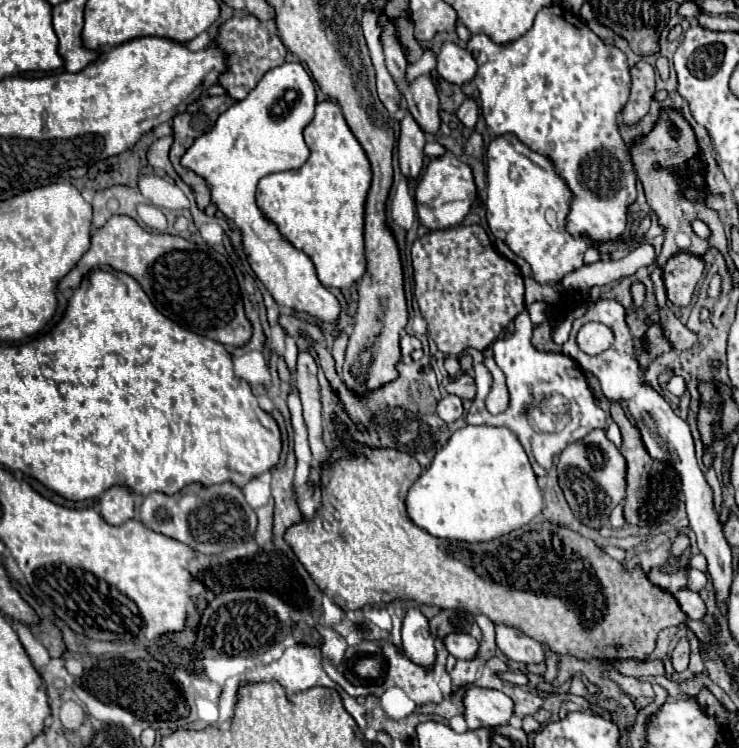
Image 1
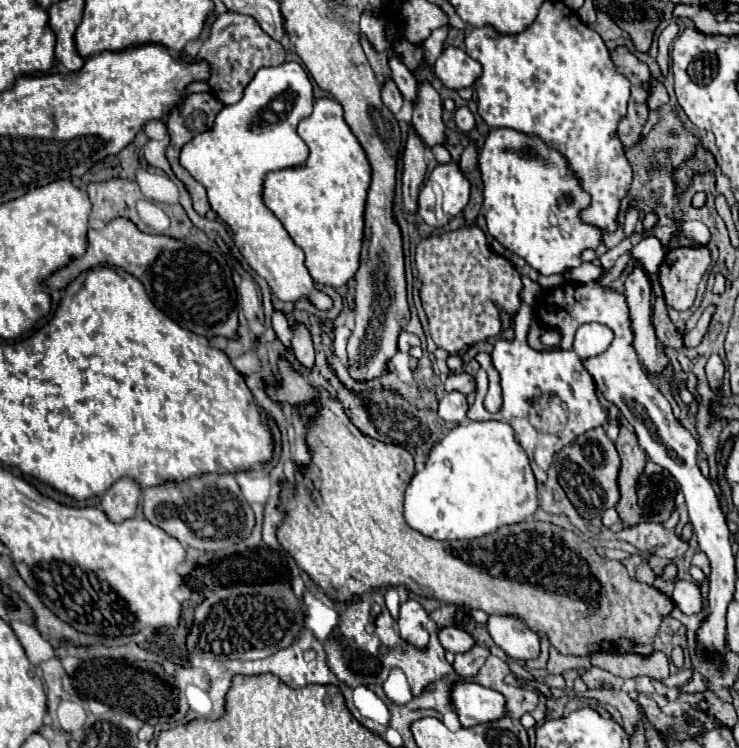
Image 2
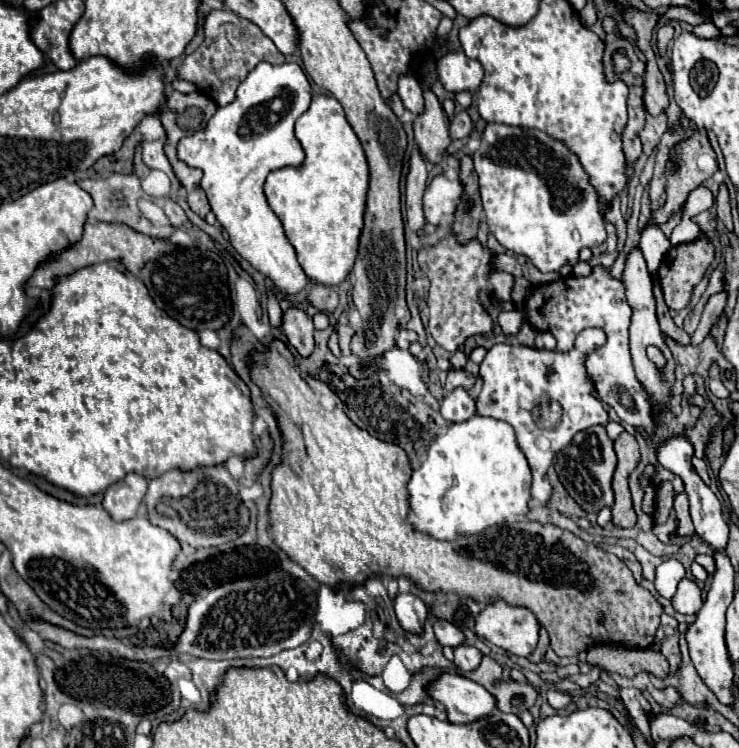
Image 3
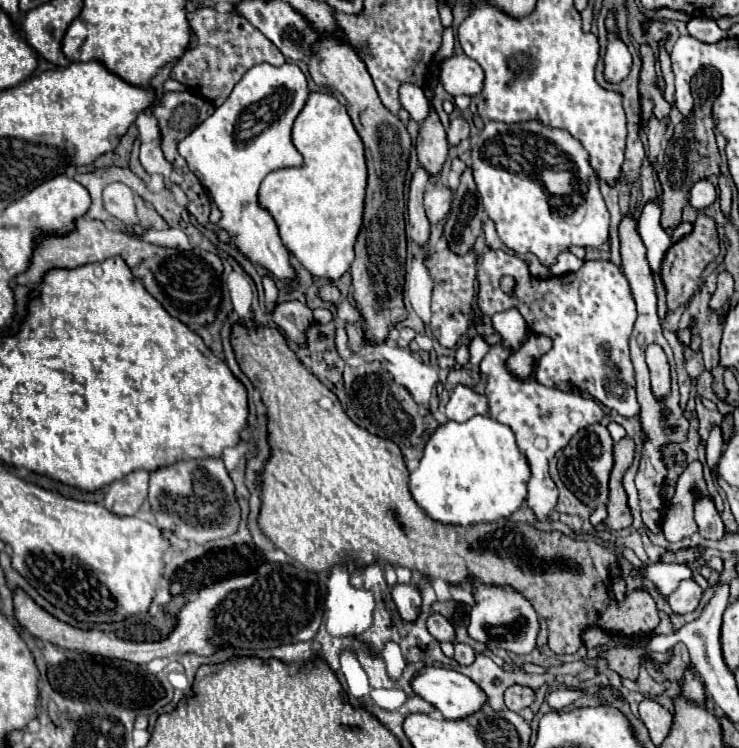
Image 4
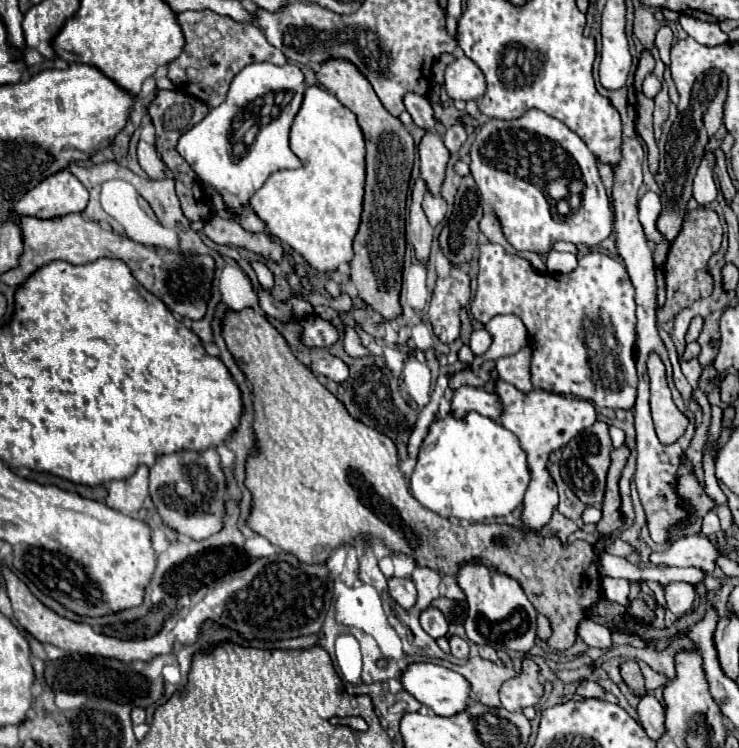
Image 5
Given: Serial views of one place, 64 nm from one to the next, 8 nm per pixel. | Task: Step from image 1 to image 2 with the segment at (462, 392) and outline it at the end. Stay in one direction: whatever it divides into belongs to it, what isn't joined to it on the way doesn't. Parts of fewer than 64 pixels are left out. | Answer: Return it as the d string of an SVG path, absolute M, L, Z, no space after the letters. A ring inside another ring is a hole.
M462 372L462 374L450 374L446 384L444 384L444 388L446 388L446 392L454 392L456 390L456 392L468 396L470 392L474 392L476 384L474 384L474 378L470 374Z

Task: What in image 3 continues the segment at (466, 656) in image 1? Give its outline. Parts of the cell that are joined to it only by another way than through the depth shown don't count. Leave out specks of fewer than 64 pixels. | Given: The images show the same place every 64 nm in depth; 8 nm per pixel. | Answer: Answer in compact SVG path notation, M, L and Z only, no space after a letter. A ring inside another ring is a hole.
M436 620L434 622L434 634L436 634L436 638L442 646L450 646L450 648L462 646L466 642L466 636L462 634L462 630L456 628L454 624L446 622L446 620Z

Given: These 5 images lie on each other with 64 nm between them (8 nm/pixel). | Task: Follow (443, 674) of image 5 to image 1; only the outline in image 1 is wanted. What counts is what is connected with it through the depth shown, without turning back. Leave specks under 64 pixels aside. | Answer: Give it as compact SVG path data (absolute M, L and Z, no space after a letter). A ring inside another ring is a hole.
M472 686L464 698L466 722L472 730L476 728L496 728L510 722L514 716L514 702L498 690L486 690Z

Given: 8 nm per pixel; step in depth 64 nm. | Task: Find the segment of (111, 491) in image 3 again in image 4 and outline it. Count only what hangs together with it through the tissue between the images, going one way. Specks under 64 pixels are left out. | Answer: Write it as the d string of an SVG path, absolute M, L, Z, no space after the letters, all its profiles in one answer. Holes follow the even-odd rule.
M130 472L126 478L108 486L104 508L118 516L134 516L148 496L148 472Z

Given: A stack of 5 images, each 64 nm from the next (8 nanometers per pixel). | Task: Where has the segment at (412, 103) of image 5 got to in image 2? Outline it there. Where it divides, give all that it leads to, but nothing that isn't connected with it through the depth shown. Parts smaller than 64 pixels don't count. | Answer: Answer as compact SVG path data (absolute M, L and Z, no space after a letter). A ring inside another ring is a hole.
M390 56L388 58L388 66L390 66L390 72L392 72L392 78L396 82L396 86L400 88L402 96L412 102L412 92L416 92L416 78L414 74L404 66L404 62L398 58L398 56Z

